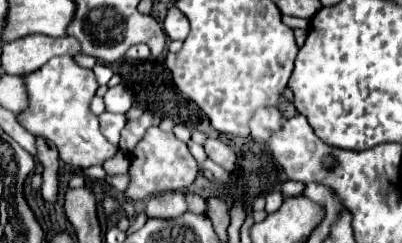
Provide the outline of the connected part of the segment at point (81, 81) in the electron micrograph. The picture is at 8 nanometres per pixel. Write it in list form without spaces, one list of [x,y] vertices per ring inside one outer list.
[[[54,57],[52,61],[48,61],[48,65],[44,65],[44,69],[38,69],[24,77],[24,83],[28,89],[30,107],[18,119],[30,133],[52,139],[62,161],[72,161],[74,167],[86,169],[92,165],[102,165],[118,153],[118,145],[110,143],[104,137],[98,115],[90,111],[90,103],[96,95],[98,81],[94,73],[90,69],[80,67],[74,61],[74,57]]]

